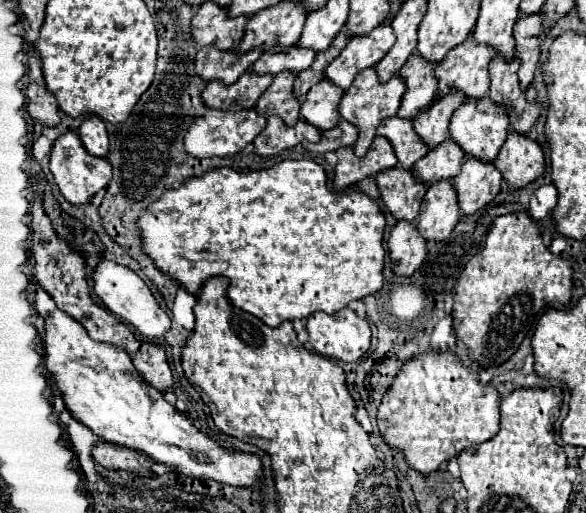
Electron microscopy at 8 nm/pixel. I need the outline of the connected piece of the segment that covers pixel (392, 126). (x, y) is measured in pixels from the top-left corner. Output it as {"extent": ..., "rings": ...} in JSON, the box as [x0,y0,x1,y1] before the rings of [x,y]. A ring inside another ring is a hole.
{"extent":[377,116,429,170],"rings":[[[399,116],[385,118],[377,128],[377,136],[383,136],[391,142],[395,156],[405,170],[411,170],[411,166],[429,152],[421,138],[417,138],[417,134],[413,132],[411,122]]]}

